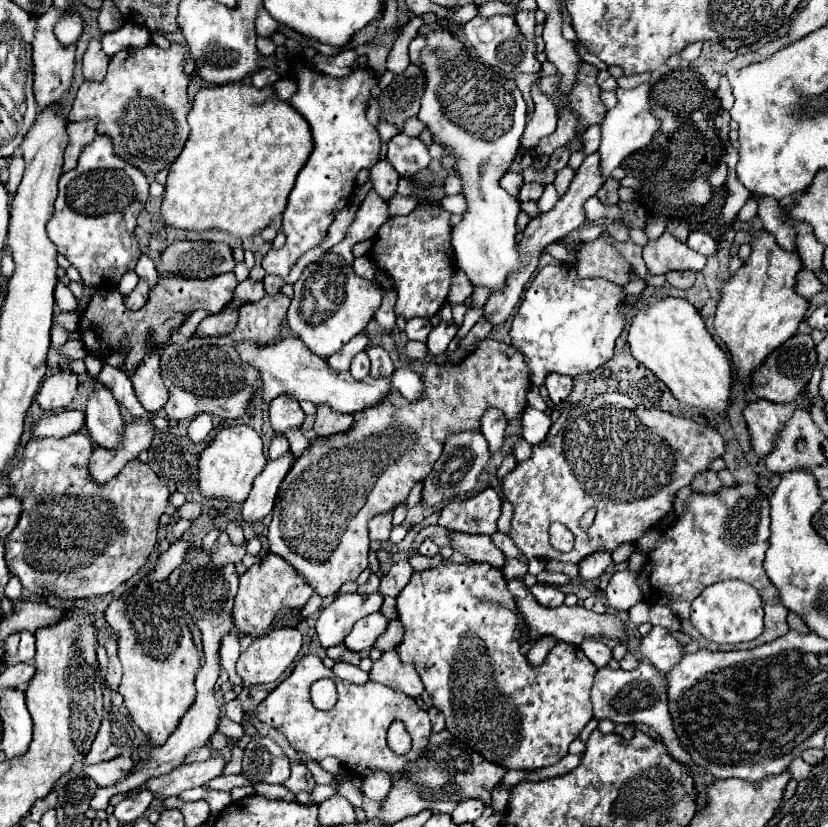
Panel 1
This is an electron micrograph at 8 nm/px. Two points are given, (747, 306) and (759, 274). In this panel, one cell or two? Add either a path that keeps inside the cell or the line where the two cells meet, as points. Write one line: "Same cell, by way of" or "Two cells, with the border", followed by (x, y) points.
Same cell, by way of (751, 290)

